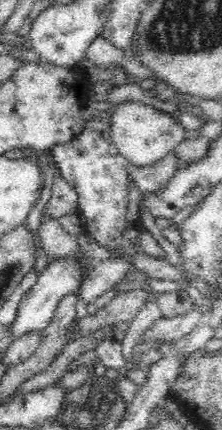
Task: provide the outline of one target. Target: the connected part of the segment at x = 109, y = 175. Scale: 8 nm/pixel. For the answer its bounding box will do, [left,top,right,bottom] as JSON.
[49,117,133,251]

